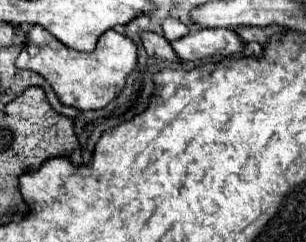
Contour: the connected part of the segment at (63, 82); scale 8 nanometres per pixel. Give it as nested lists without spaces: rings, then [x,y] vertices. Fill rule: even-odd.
[[[32,25],[26,31],[26,43],[16,59],[16,67],[32,69],[42,75],[58,95],[60,103],[82,111],[100,109],[116,99],[116,95],[124,89],[126,75],[136,67],[136,45],[116,31],[106,31],[98,39],[94,51],[80,53],[62,45],[58,39],[52,39],[44,27]]]

